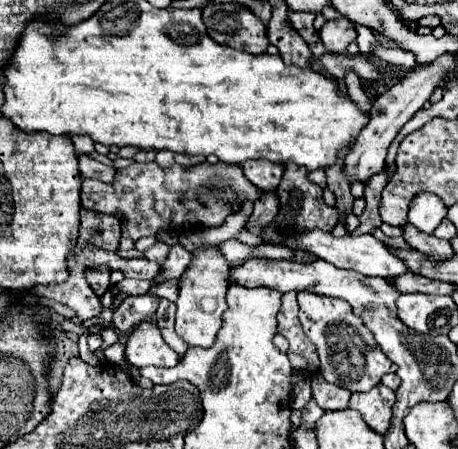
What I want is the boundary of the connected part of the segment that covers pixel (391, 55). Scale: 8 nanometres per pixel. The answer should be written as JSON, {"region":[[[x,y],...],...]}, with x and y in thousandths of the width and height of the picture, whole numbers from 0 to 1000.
{"region":[[[823,107],[819,116],[823,129],[841,134],[841,138],[854,138],[854,143],[871,143],[871,147],[884,147],[884,151],[906,151],[910,134],[906,134],[906,120],[893,116],[893,111],[880,111],[880,107]]]}

